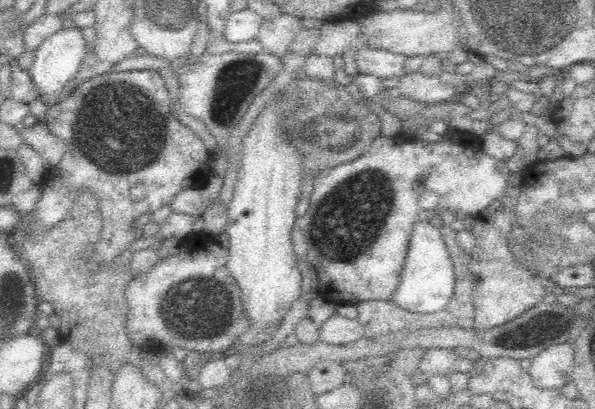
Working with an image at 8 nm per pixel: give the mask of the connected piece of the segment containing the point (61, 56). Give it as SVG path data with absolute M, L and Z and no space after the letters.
M72 27L70 29L60 28L52 35L49 35L38 46L35 52L36 56L29 71L34 86L39 92L39 97L46 97L48 95L58 95L78 73L86 54L86 42L82 35L82 29L79 27Z

